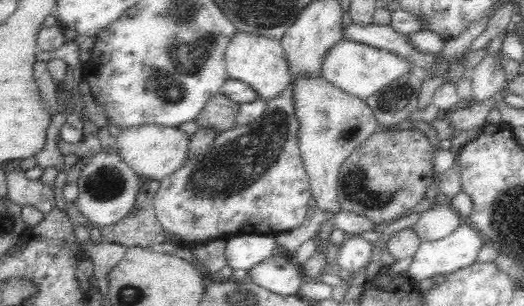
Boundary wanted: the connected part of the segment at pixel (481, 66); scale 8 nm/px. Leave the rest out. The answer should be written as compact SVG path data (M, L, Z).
M500 53L486 55L470 73L472 79L471 97L473 102L483 102L485 99L488 99L490 96L493 96L496 92L500 91L500 89L505 85L505 72L502 70L502 66L496 62L496 55L499 54Z

